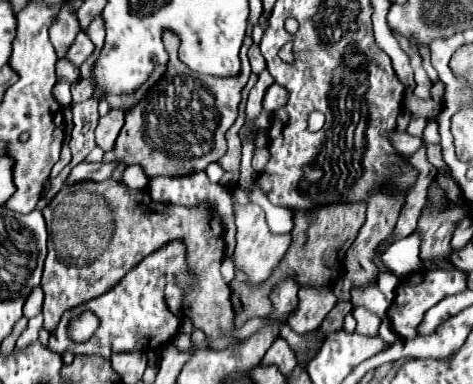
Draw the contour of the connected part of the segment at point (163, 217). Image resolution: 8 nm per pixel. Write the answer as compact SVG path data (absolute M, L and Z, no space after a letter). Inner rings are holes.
M113 180L79 182L79 186L69 186L69 190L63 188L43 210L49 228L49 242L59 242L59 234L63 234L63 226L59 226L59 222L63 222L63 210L67 210L67 202L75 202L75 194L83 194L91 200L97 200L97 204L103 204L105 218L101 226L101 238L91 242L91 262L83 262L83 266L79 266L79 262L59 262L59 250L55 250L55 246L49 246L41 278L41 288L45 292L43 316L45 330L49 334L55 332L63 312L105 294L117 282L121 282L121 278L145 256L153 254L173 240L181 240L185 244L189 270L195 276L195 284L183 294L183 316L189 318L195 328L203 330L207 338L219 338L221 332L233 328L229 302L231 290L227 290L227 282L219 272L225 252L223 224L219 222L219 216L215 214L215 210L211 210L211 206L201 204L195 208L187 208L159 204L147 194L147 188L127 190L121 182Z

